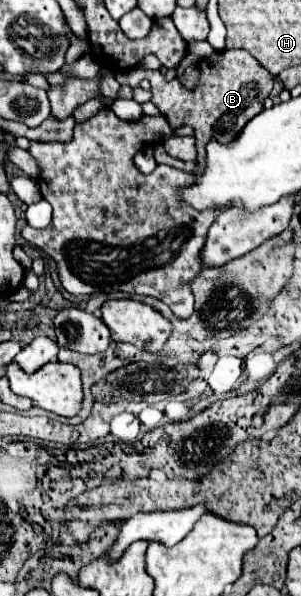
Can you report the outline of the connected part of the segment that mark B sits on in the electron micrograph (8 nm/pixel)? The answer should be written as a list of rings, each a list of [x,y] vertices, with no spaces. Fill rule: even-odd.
[[[244,50],[214,52],[210,58],[200,62],[198,70],[200,70],[200,82],[196,90],[182,88],[178,80],[166,82],[160,70],[144,70],[144,78],[152,84],[152,102],[168,118],[170,126],[194,128],[194,138],[198,148],[198,160],[194,172],[202,174],[206,162],[206,144],[210,140],[230,144],[232,140],[238,138],[246,122],[250,122],[256,114],[264,110],[264,100],[272,92],[272,74],[260,68],[260,64],[256,64],[250,52]]]

